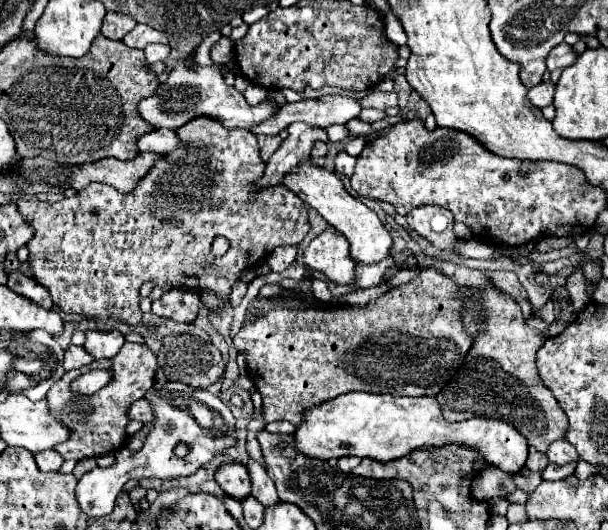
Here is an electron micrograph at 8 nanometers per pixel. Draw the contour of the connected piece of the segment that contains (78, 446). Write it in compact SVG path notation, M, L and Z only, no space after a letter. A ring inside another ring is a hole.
M124 342L124 346L120 348L120 352L116 356L104 358L104 360L94 360L88 366L66 372L60 378L60 382L50 388L46 400L48 400L48 408L58 410L56 414L60 414L60 418L64 418L64 422L68 422L68 426L72 426L72 430L76 430L76 438L68 438L68 442L64 442L64 446L56 446L56 452L60 452L64 460L78 462L82 458L110 454L110 452L116 452L122 446L126 446L126 442L128 442L128 436L126 436L128 406L136 400L140 400L146 394L146 390L154 384L156 368L158 368L156 356L146 344ZM96 368L108 368L114 374L112 382L92 396L72 396L70 382L76 376L96 370Z

